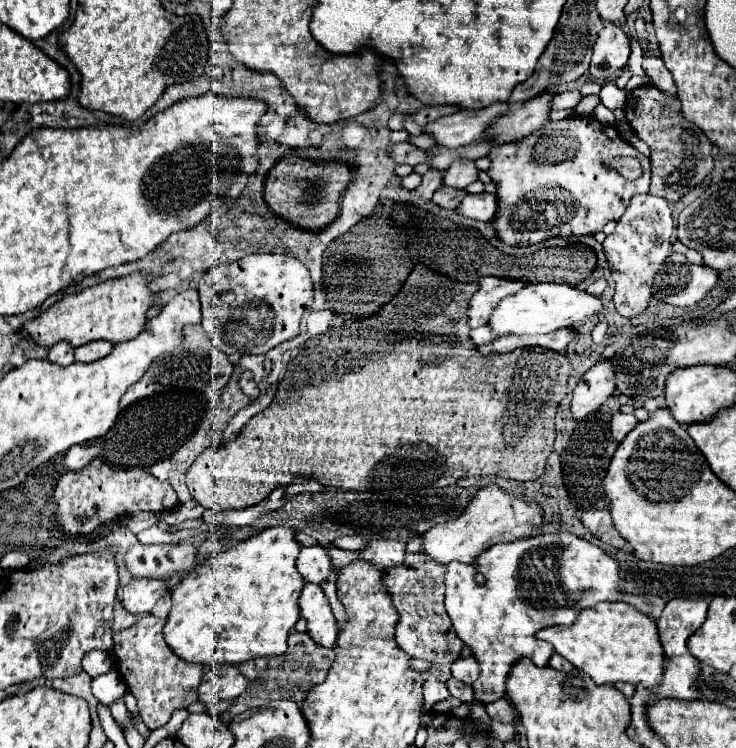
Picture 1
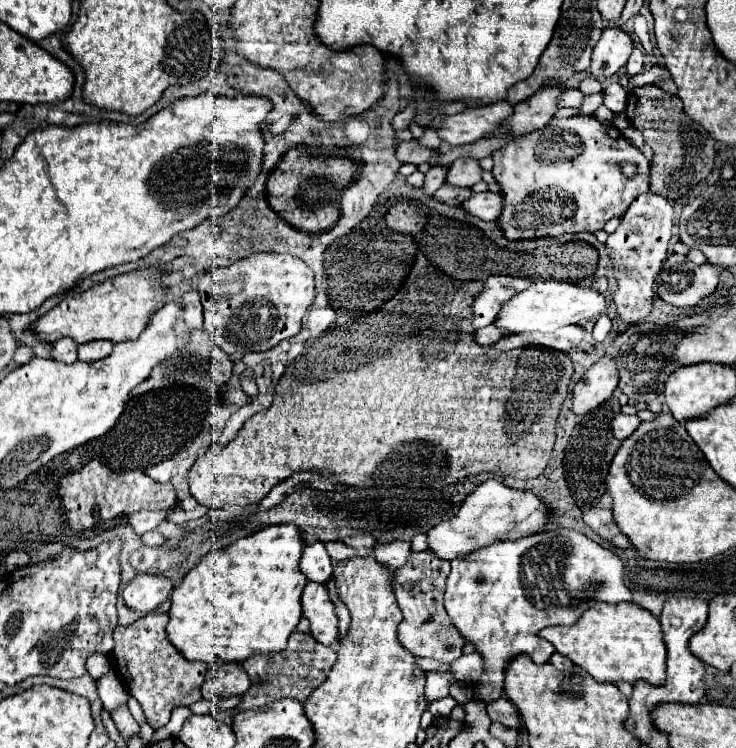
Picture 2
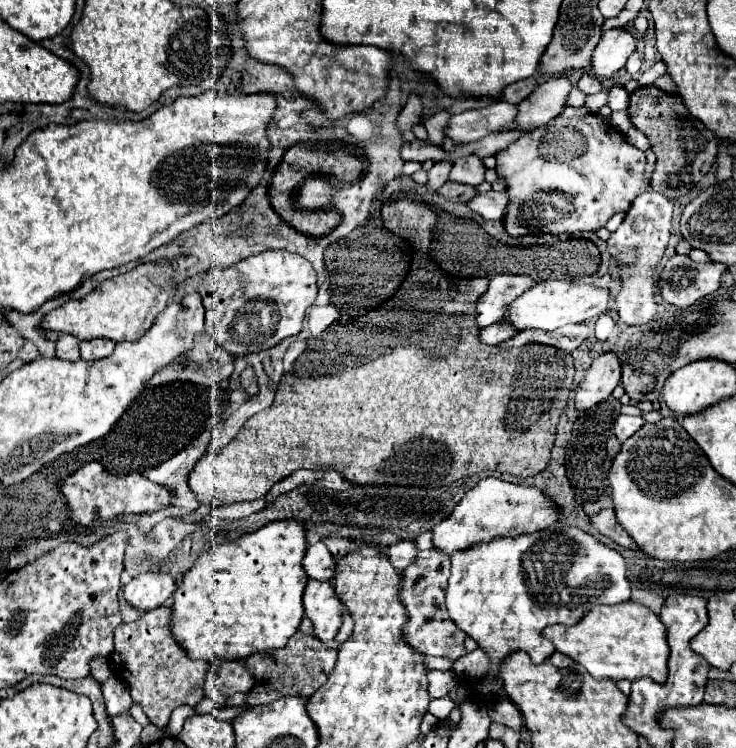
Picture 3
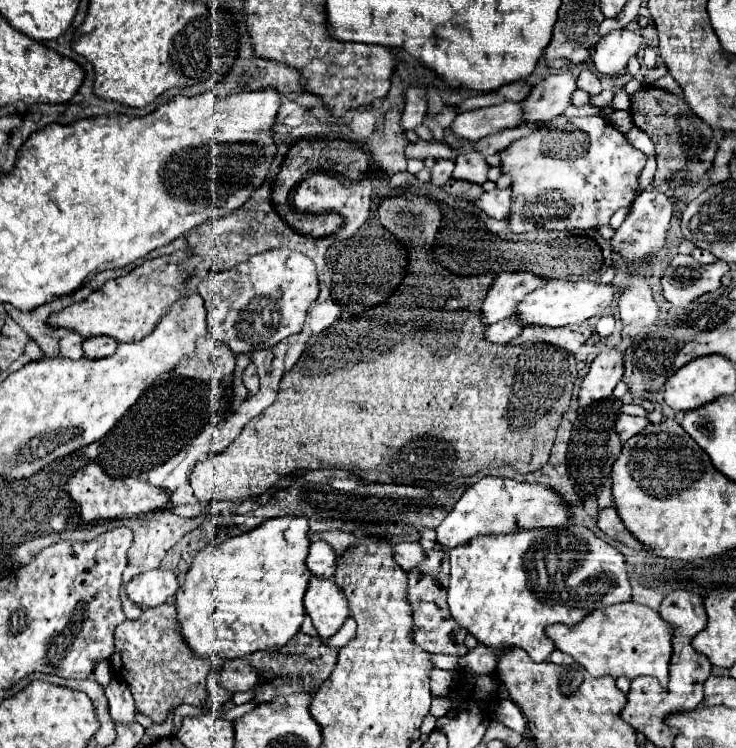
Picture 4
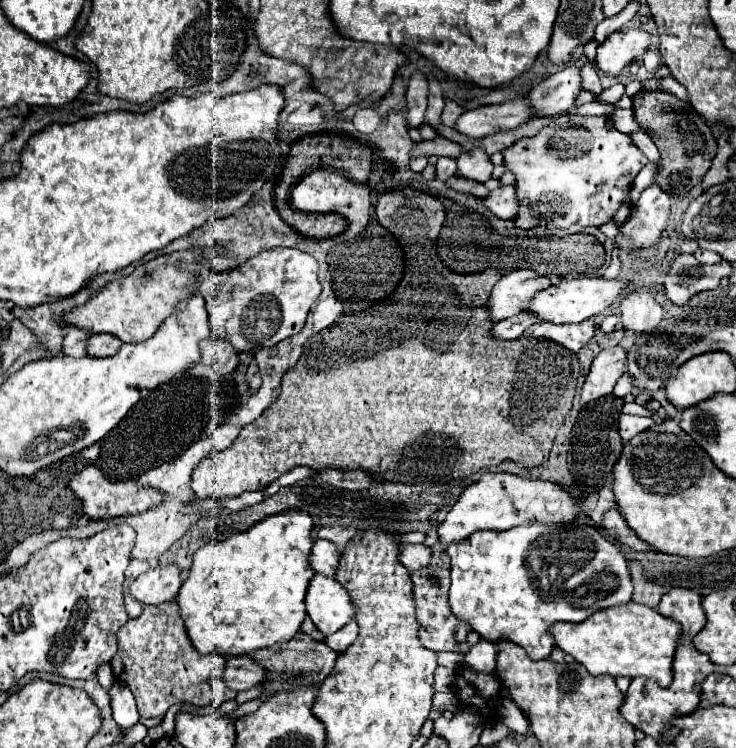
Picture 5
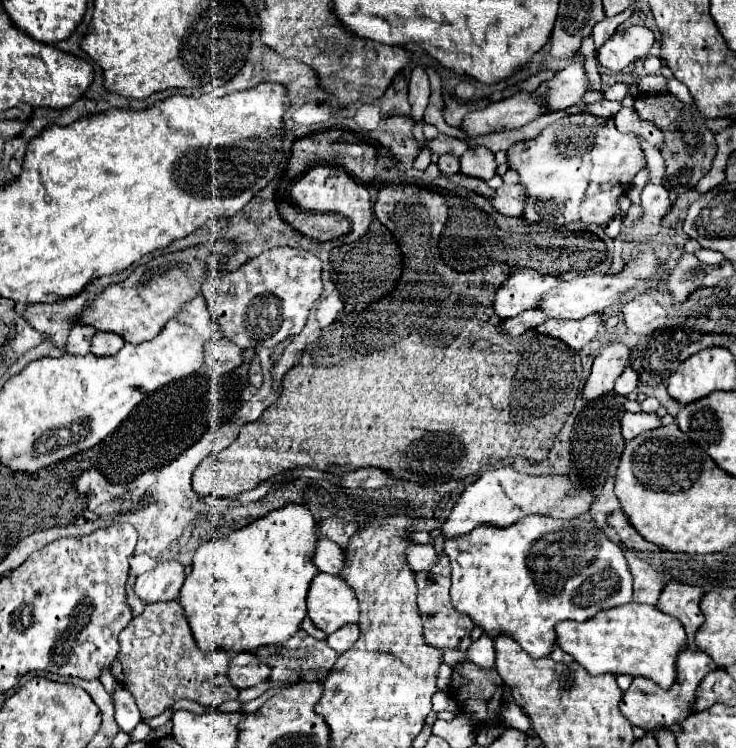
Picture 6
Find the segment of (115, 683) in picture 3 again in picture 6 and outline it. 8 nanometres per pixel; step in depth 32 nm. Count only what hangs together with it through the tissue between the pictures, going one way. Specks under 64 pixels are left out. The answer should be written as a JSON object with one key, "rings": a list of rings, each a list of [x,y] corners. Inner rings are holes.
{"rings":[[[118,684],[118,688],[112,692],[112,700],[114,700],[114,716],[120,730],[132,732],[136,724],[142,720],[132,694],[122,684]]]}

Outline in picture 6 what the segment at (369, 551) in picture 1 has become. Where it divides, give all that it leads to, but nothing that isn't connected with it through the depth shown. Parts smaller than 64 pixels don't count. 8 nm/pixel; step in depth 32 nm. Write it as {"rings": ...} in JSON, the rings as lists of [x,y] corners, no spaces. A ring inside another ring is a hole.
{"rings":[[[410,544],[406,550],[406,564],[414,572],[426,570],[426,566],[430,566],[430,562],[434,562],[434,554],[438,554],[438,552],[430,544]]]}

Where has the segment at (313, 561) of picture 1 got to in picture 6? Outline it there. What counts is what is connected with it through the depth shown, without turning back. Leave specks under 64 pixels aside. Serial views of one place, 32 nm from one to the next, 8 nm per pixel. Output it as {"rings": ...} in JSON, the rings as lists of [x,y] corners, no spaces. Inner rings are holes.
{"rings":[[[320,538],[316,542],[316,552],[314,552],[314,566],[318,568],[318,572],[326,572],[326,574],[338,574],[338,570],[342,570],[344,566],[344,550],[338,548],[338,544],[334,544],[328,538]]]}

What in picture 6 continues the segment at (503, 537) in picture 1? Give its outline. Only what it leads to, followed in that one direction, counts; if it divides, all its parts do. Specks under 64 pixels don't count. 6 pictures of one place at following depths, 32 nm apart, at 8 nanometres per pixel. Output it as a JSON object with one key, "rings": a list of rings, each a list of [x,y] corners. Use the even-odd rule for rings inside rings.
{"rings":[[[506,466],[480,474],[480,478],[462,492],[446,522],[440,526],[440,532],[444,540],[452,540],[470,534],[478,526],[508,528],[532,514],[550,516],[556,520],[570,520],[588,512],[590,504],[592,492],[586,488],[584,482],[578,482],[578,478],[562,480],[562,476],[528,476]],[[578,486],[582,488],[578,490]]]}

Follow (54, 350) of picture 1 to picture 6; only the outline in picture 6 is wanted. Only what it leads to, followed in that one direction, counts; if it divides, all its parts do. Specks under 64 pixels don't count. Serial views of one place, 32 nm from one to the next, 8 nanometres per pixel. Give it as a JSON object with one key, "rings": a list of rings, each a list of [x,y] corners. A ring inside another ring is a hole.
{"rings":[[[74,326],[70,328],[70,336],[68,336],[68,342],[66,342],[66,352],[68,354],[88,354],[90,352],[90,338],[92,334],[96,334],[96,330],[90,330],[90,326]]]}

